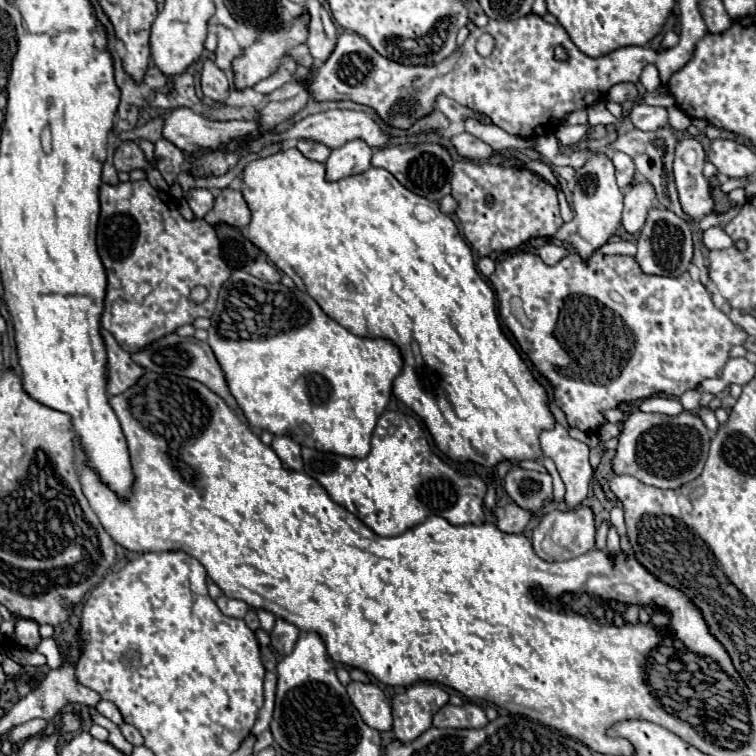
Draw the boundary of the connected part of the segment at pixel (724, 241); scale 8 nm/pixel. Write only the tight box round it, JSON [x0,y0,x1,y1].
[703,228,733,250]

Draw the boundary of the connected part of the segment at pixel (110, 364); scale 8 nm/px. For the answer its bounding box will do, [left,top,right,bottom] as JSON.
[101,328,145,396]

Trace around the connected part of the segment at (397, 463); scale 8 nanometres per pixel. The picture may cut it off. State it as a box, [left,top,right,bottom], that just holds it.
[303,410,485,536]

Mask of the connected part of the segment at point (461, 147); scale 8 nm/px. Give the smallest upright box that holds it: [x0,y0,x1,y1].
[451,132,493,160]

